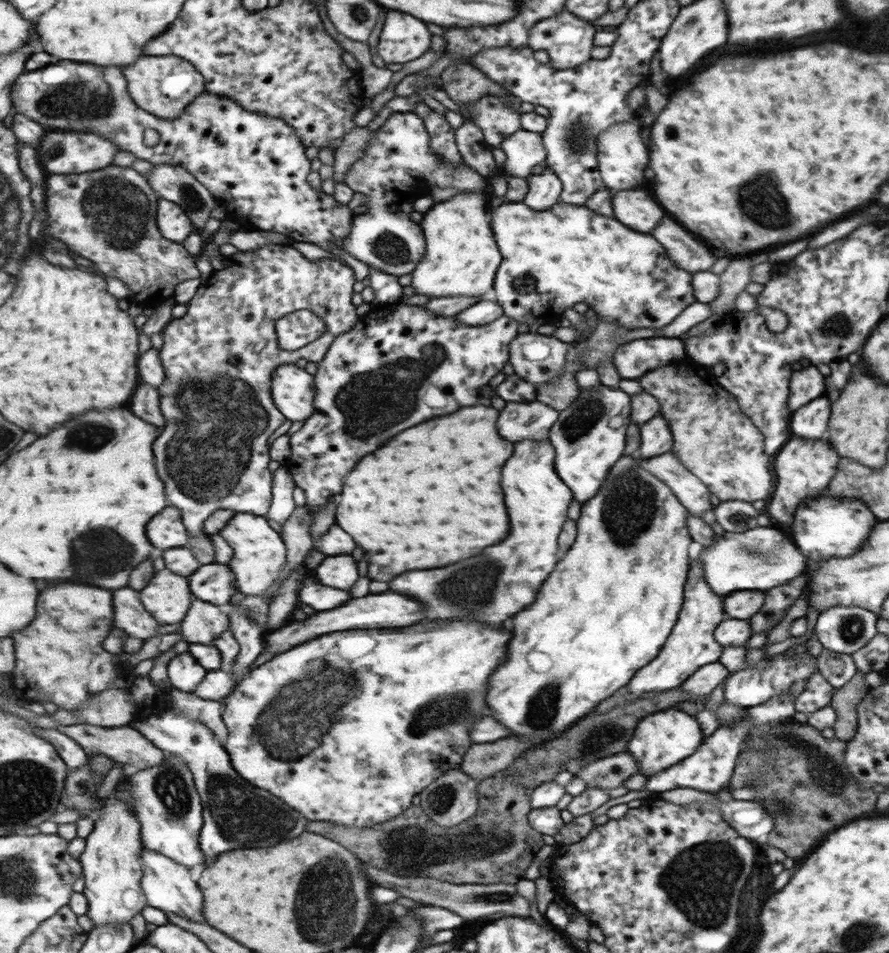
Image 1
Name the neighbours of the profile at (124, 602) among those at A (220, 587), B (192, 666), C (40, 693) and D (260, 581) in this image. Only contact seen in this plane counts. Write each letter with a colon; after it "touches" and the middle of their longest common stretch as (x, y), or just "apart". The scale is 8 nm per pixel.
A: apart
B: apart
C: touches (113, 609)
D: apart

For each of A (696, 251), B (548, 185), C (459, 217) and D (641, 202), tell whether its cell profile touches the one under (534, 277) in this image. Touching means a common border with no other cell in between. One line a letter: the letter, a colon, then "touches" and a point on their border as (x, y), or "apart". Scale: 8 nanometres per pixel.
A: touches (668, 253)
B: touches (543, 210)
C: touches (498, 248)
D: touches (631, 228)

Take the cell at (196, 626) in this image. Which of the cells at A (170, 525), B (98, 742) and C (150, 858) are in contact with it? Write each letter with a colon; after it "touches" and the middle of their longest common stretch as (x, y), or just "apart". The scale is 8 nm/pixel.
A: apart
B: apart
C: apart

